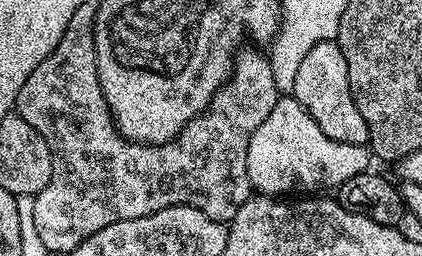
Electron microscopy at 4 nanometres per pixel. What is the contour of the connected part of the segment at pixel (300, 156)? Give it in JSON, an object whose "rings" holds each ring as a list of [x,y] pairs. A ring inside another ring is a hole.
{"rings":[[[291,95],[279,96],[274,108],[254,131],[247,151],[247,174],[250,175],[253,190],[261,196],[283,196],[292,190],[308,189],[304,191],[318,191],[320,187],[337,188],[354,175],[367,172],[372,163],[371,150],[365,145],[338,143],[323,135],[318,123],[311,119],[309,113],[295,97]]]}

